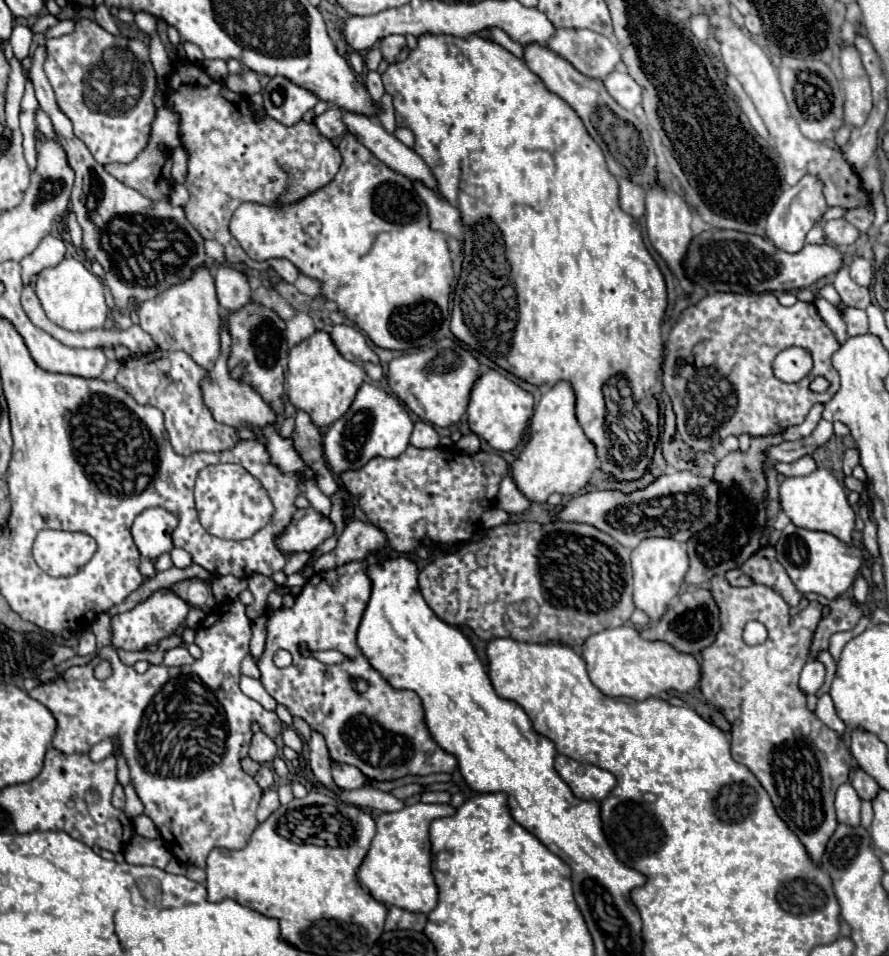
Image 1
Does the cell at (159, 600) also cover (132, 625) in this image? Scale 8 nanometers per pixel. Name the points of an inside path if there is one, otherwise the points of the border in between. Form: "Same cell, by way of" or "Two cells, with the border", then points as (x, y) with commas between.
Same cell, by way of (135, 617)

